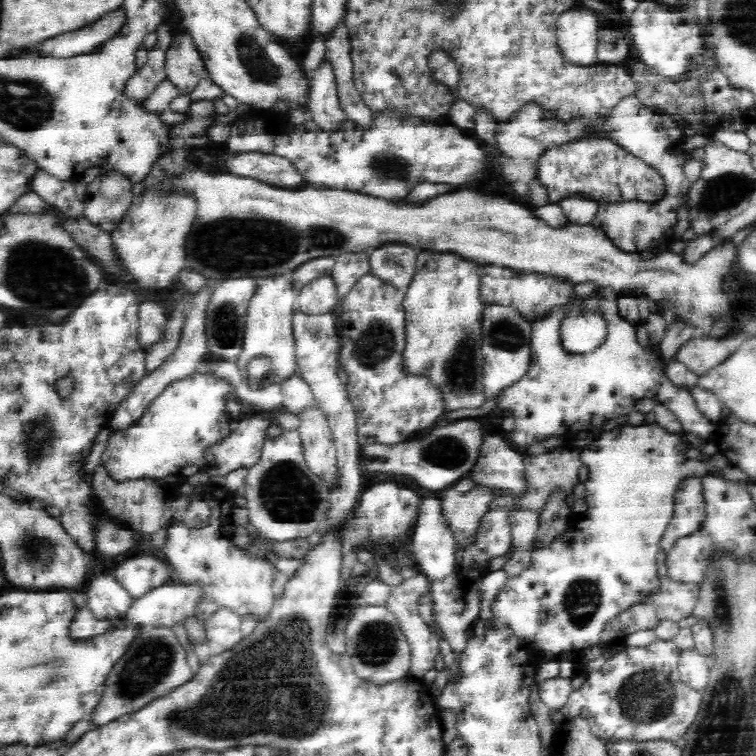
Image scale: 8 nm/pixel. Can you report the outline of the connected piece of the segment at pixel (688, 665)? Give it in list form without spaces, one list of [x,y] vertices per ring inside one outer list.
[[[696,649],[683,650],[679,656],[679,677],[682,682],[702,692],[709,681],[708,659]]]

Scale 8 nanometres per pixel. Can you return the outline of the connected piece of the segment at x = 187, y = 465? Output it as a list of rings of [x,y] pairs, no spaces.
[[[194,371],[186,378],[171,382],[154,400],[134,427],[128,430],[110,434],[105,451],[101,455],[104,468],[118,483],[138,478],[169,479],[179,475],[187,478],[202,472],[202,450],[228,438],[234,432],[235,422],[226,414],[226,402],[234,400],[235,388],[226,379],[212,374],[202,374]]]

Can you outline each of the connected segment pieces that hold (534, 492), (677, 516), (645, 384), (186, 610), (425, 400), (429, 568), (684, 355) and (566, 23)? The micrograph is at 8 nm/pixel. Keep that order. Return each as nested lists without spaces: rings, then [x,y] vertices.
[[[562,448],[536,458],[524,458],[524,478],[529,493],[521,500],[530,510],[542,510],[552,486],[559,488],[564,494],[572,492],[574,485],[579,482],[578,468],[583,465],[581,461],[582,448]]]
[[[700,477],[698,478],[686,478],[676,496],[674,496],[674,514],[670,518],[670,524],[668,528],[662,533],[662,540],[659,542],[659,550],[664,556],[658,556],[658,576],[660,578],[668,578],[669,570],[666,566],[666,554],[672,548],[672,545],[678,540],[678,538],[689,537],[690,534],[694,534],[697,530],[700,530],[700,526],[706,518],[706,504],[704,504],[704,498],[702,498],[702,483]]]
[[[602,299],[606,340],[586,354],[566,352],[560,339],[560,323],[574,301],[561,308],[555,307],[544,319],[531,322],[529,368],[522,378],[502,388],[494,398],[496,410],[512,412],[515,425],[506,434],[508,439],[516,448],[522,449],[532,442],[544,440],[546,436],[595,430],[612,418],[627,416],[628,412],[635,410],[637,400],[655,398],[676,416],[685,432],[709,440],[716,425],[695,408],[687,388],[676,386],[665,375],[664,364],[657,353],[650,353],[638,345],[637,326],[622,318],[616,300]]]
[[[164,583],[133,599],[120,620],[122,624],[132,625],[138,631],[144,627],[171,628],[192,615],[196,598],[198,587]]]
[[[364,274],[358,283],[346,295],[346,300],[338,307],[338,319],[340,324],[341,350],[339,364],[348,374],[347,395],[353,402],[357,411],[357,429],[361,438],[374,436],[376,443],[397,445],[408,440],[410,434],[416,430],[433,428],[436,420],[439,420],[446,410],[445,395],[441,387],[433,382],[429,374],[423,372],[413,373],[405,365],[405,318],[404,298],[408,287],[394,287],[386,283],[386,280],[376,275]]]
[[[424,498],[419,504],[417,519],[412,537],[413,553],[421,568],[432,582],[445,581],[456,572],[458,563],[458,548],[454,540],[454,533],[448,526],[444,516],[441,500],[438,498]]]
[[[696,337],[682,346],[676,360],[700,375],[710,367],[724,362],[729,354],[723,338],[700,339]]]
[[[568,10],[556,22],[558,52],[572,65],[596,65],[596,30],[601,26],[590,10]]]

